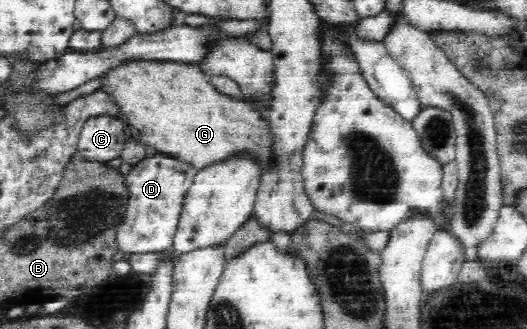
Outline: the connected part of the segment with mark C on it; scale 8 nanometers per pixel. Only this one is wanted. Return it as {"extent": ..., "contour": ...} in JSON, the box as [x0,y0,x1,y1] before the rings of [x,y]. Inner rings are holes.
{"extent":[76,116,125,163],"contour":[[[98,116],[83,124],[76,150],[89,162],[107,163],[123,154],[125,128],[120,118]]]}

